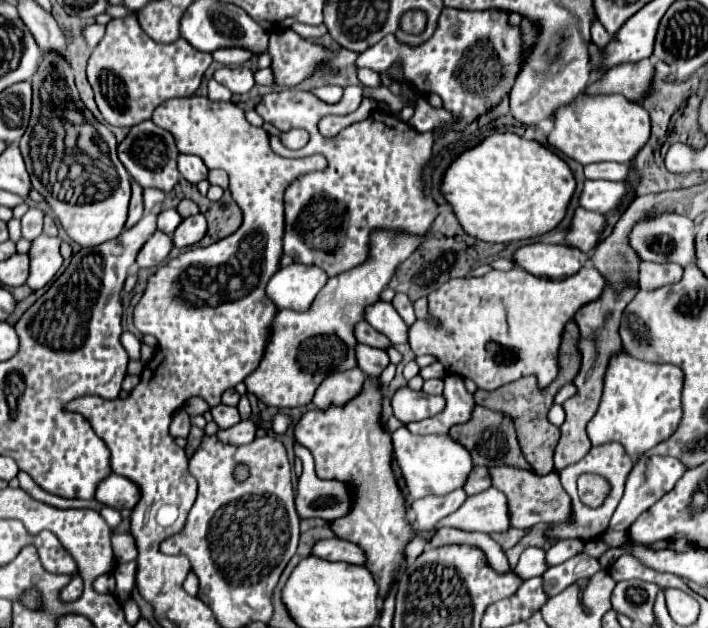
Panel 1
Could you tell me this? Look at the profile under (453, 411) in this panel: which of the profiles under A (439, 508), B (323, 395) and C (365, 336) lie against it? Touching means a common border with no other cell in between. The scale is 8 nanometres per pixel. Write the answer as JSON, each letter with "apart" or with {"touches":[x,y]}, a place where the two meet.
{"A":"apart","B":"apart","C":"apart"}

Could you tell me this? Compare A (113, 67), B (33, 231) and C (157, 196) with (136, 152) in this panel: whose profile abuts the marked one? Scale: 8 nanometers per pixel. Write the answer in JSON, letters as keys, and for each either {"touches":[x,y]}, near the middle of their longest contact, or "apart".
{"A":{"touches":[139,123]},"B":"apart","C":{"touches":[157,188]}}

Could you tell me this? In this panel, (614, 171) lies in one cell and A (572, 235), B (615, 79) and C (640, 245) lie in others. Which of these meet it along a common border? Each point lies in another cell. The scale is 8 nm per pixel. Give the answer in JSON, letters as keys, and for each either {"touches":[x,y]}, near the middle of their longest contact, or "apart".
{"A":"apart","B":"apart","C":"apart"}

